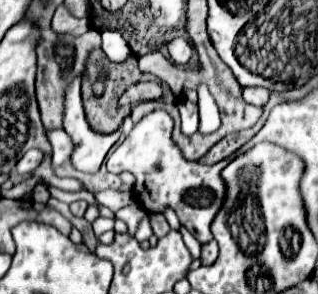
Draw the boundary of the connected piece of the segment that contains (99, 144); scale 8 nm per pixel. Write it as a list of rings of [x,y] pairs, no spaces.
[[[75,77],[67,85],[63,107],[63,129],[75,143],[75,149],[71,153],[71,165],[83,173],[97,173],[107,151],[119,139],[121,131],[117,129],[111,135],[99,135],[91,129],[81,103],[81,77]]]

